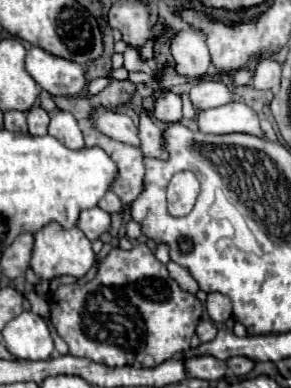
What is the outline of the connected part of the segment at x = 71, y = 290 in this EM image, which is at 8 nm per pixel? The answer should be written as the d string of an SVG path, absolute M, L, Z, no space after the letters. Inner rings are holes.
M137 243L131 251L123 251L119 247L111 249L111 253L101 261L97 275L89 283L59 285L49 295L47 301L51 307L51 323L69 345L69 355L87 357L107 367L121 367L121 365L157 367L161 365L163 361L189 349L189 341L195 333L195 321L203 313L201 301L195 295L183 291L177 285L177 281L169 277L167 267L155 259L147 243Z

